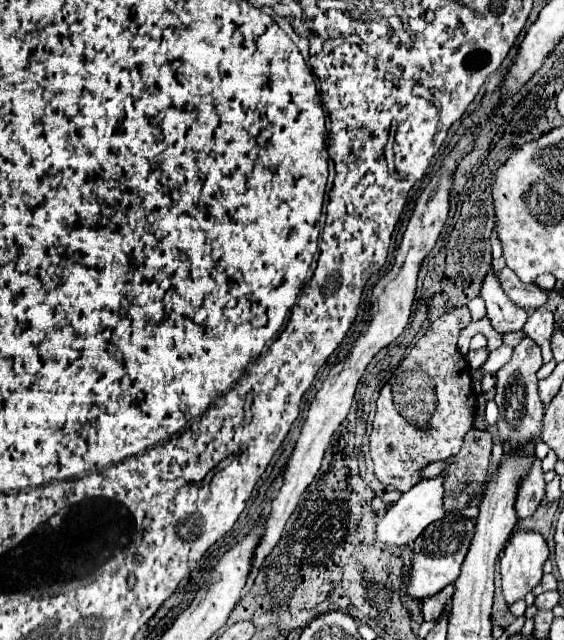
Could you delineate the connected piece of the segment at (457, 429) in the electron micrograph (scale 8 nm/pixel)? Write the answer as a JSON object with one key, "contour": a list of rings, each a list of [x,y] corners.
{"contour":[[[467,307],[453,309],[441,315],[437,321],[431,323],[427,333],[415,343],[411,353],[401,361],[401,365],[381,389],[371,431],[371,459],[375,463],[377,479],[401,493],[421,481],[421,469],[425,465],[453,457],[461,449],[465,433],[473,427],[477,401],[473,401],[471,369],[467,367],[467,359],[457,349],[459,331],[469,323],[471,315]]]}

